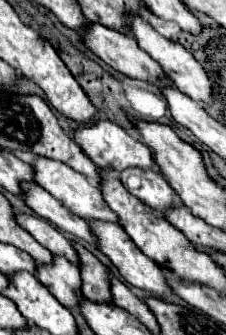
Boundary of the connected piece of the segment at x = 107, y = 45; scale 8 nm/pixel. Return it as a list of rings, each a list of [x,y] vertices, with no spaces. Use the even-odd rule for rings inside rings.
[[[92,24],[90,30],[86,30],[86,34],[82,34],[82,36],[84,36],[88,48],[114,70],[118,70],[130,78],[144,80],[158,88],[174,86],[172,80],[164,74],[162,66],[156,60],[152,60],[134,42],[132,36],[120,34],[102,24]]]

